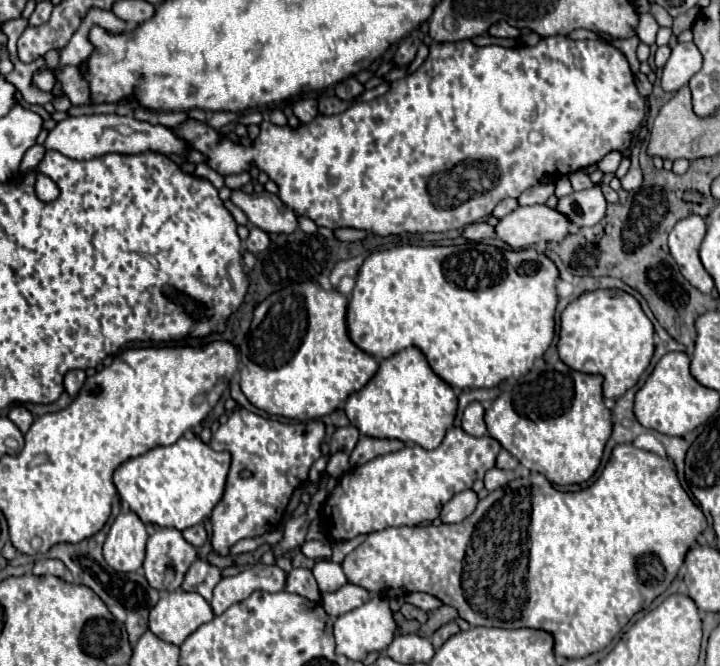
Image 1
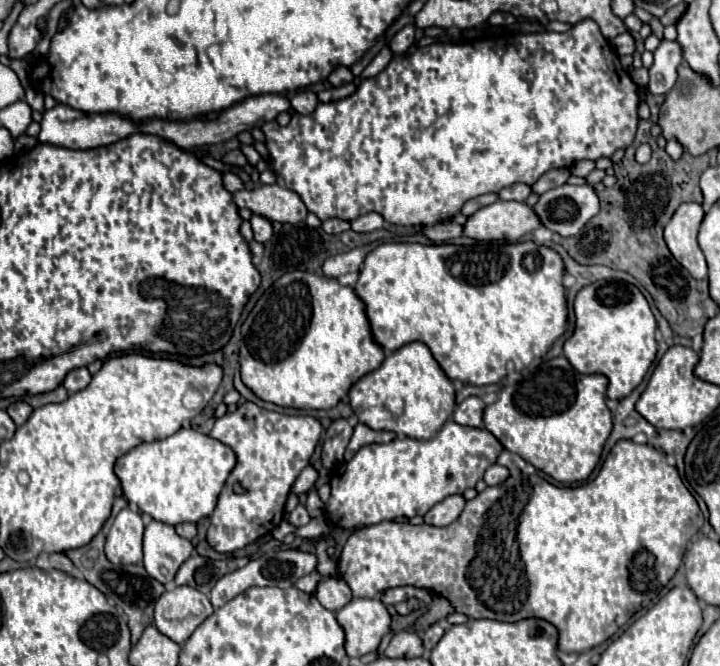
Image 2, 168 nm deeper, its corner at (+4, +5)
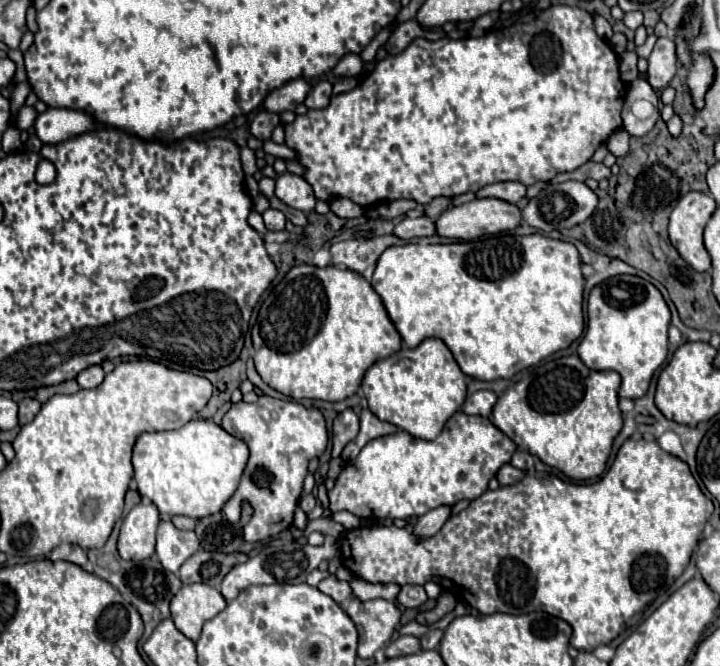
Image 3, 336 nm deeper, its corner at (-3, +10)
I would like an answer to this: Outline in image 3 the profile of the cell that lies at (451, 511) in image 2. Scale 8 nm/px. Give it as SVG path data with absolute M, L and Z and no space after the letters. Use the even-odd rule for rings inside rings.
M441 506L441 508L433 508L429 510L425 516L421 516L415 524L415 532L423 538L429 538L433 534L437 534L441 530L441 526L447 522L447 518L451 516L451 506Z

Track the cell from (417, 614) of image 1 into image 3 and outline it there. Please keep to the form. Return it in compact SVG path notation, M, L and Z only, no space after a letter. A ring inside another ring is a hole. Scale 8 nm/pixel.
M407 584L401 587L399 602L405 608L418 608L428 599L424 586Z

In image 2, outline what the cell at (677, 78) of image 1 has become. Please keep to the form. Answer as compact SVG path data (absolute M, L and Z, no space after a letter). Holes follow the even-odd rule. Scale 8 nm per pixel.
M660 41L658 49L654 51L654 63L648 69L650 81L644 89L648 95L664 95L674 87L678 65L682 63L682 49L678 49L676 41Z

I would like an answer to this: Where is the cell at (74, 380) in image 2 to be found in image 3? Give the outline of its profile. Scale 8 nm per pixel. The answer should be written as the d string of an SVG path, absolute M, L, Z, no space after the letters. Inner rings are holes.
M91 366L91 368L85 368L85 372L81 372L77 378L77 384L81 388L95 388L103 382L103 370L101 366Z

